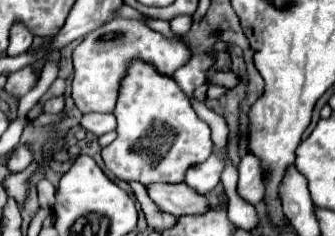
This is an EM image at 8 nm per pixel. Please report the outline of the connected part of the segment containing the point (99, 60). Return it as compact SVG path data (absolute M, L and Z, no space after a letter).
M111 19L91 31L73 51L73 65L75 65L75 77L73 77L73 101L79 107L81 113L113 113L113 107L117 103L117 95L121 89L121 79L125 77L125 71L129 69L129 63L133 59L141 59L153 63L157 71L165 77L173 77L173 73L187 65L191 59L191 49L180 36L167 39L149 29L143 21L137 19Z

